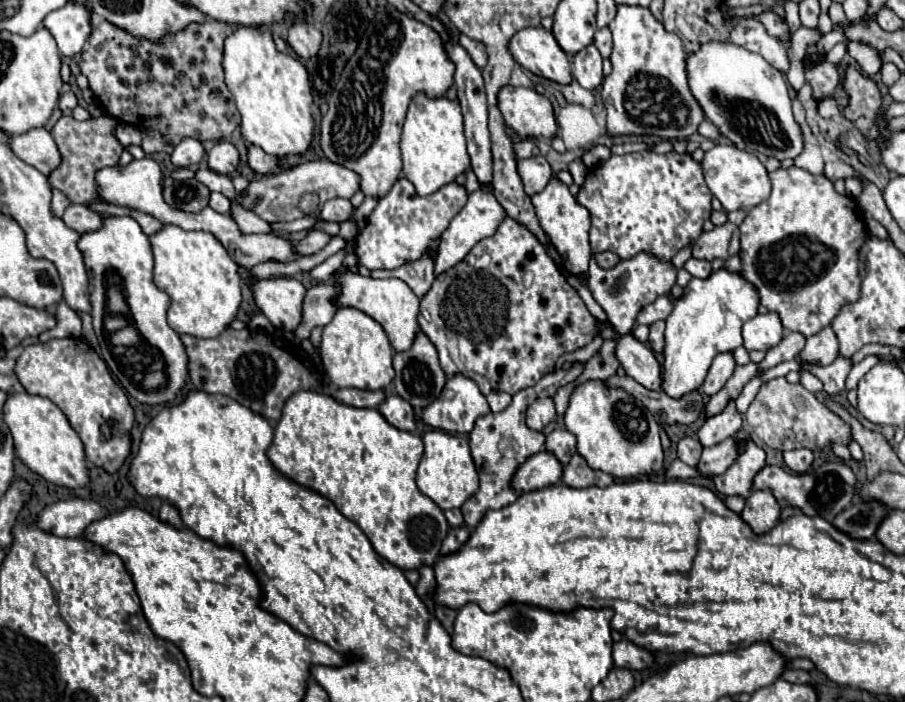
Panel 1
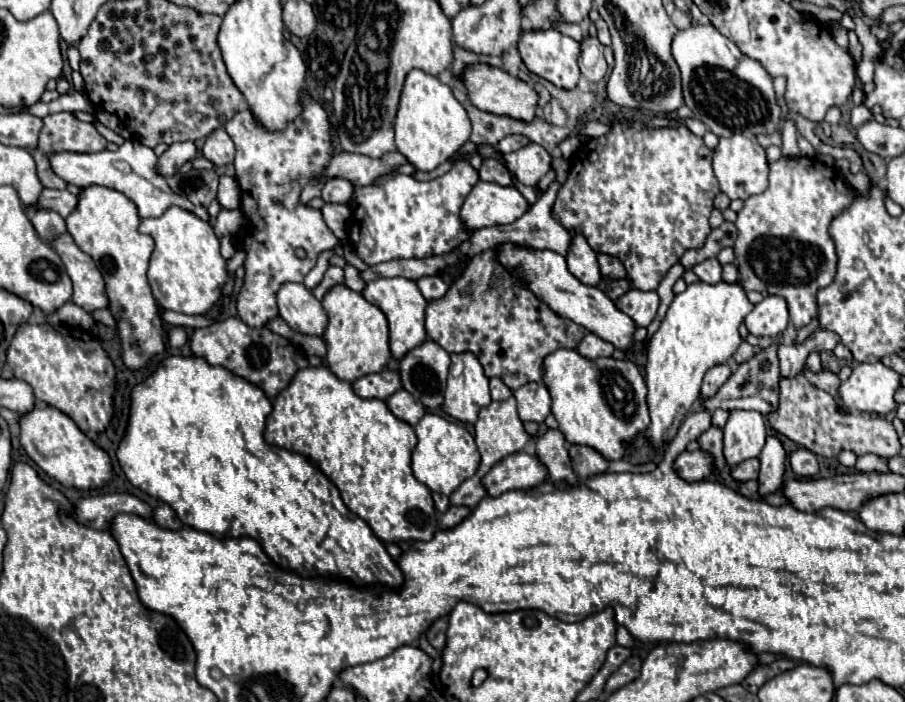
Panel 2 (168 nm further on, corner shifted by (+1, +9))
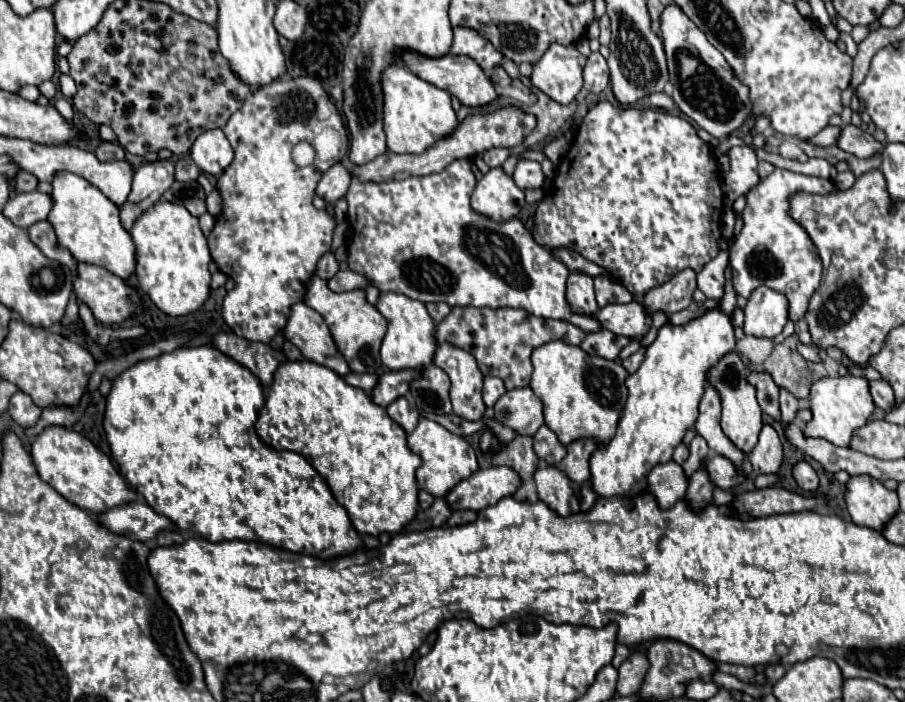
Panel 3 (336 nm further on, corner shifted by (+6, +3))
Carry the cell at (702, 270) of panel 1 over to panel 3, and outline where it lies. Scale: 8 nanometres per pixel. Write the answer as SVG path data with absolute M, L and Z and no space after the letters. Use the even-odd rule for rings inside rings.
M719 252L705 268L697 274L697 288L707 298L721 298L725 292L725 268L729 262L729 252Z

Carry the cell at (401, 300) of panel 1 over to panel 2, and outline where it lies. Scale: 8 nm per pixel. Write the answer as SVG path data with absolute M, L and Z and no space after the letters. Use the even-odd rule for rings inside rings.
M400 276L378 278L378 280L372 280L372 282L366 282L362 296L386 314L388 324L390 324L390 350L392 350L394 358L400 360L408 350L420 346L426 340L426 330L424 330L426 300L420 294L416 282L412 282L408 278L400 278Z

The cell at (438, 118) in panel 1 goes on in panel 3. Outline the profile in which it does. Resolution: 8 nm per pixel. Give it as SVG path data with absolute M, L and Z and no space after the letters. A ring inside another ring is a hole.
M391 64L381 74L383 86L383 128L387 148L397 154L421 154L435 140L449 136L457 128L457 116L451 108L449 92L421 80L401 64Z

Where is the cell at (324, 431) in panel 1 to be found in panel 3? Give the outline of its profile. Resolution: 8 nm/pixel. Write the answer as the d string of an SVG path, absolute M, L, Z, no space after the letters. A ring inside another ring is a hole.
M309 360L283 362L283 366L279 366L275 372L273 384L269 386L267 402L257 416L255 430L259 438L275 450L281 448L297 454L303 452L311 466L325 478L335 500L347 510L349 520L359 534L395 534L415 518L419 508L415 470L421 466L421 458L409 450L405 430L387 416L385 408L371 402L361 388L349 386L327 366Z

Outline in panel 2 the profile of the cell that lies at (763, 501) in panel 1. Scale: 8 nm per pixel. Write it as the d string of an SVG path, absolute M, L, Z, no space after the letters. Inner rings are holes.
M766 438L766 446L760 452L760 476L758 476L758 496L764 498L768 494L780 492L784 486L784 458L786 452L778 438Z

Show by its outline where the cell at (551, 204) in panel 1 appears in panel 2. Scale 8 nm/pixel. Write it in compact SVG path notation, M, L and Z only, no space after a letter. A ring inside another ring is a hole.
M572 236L570 250L566 254L568 270L584 284L596 286L600 280L600 268L596 262L596 252L588 246L584 236Z

